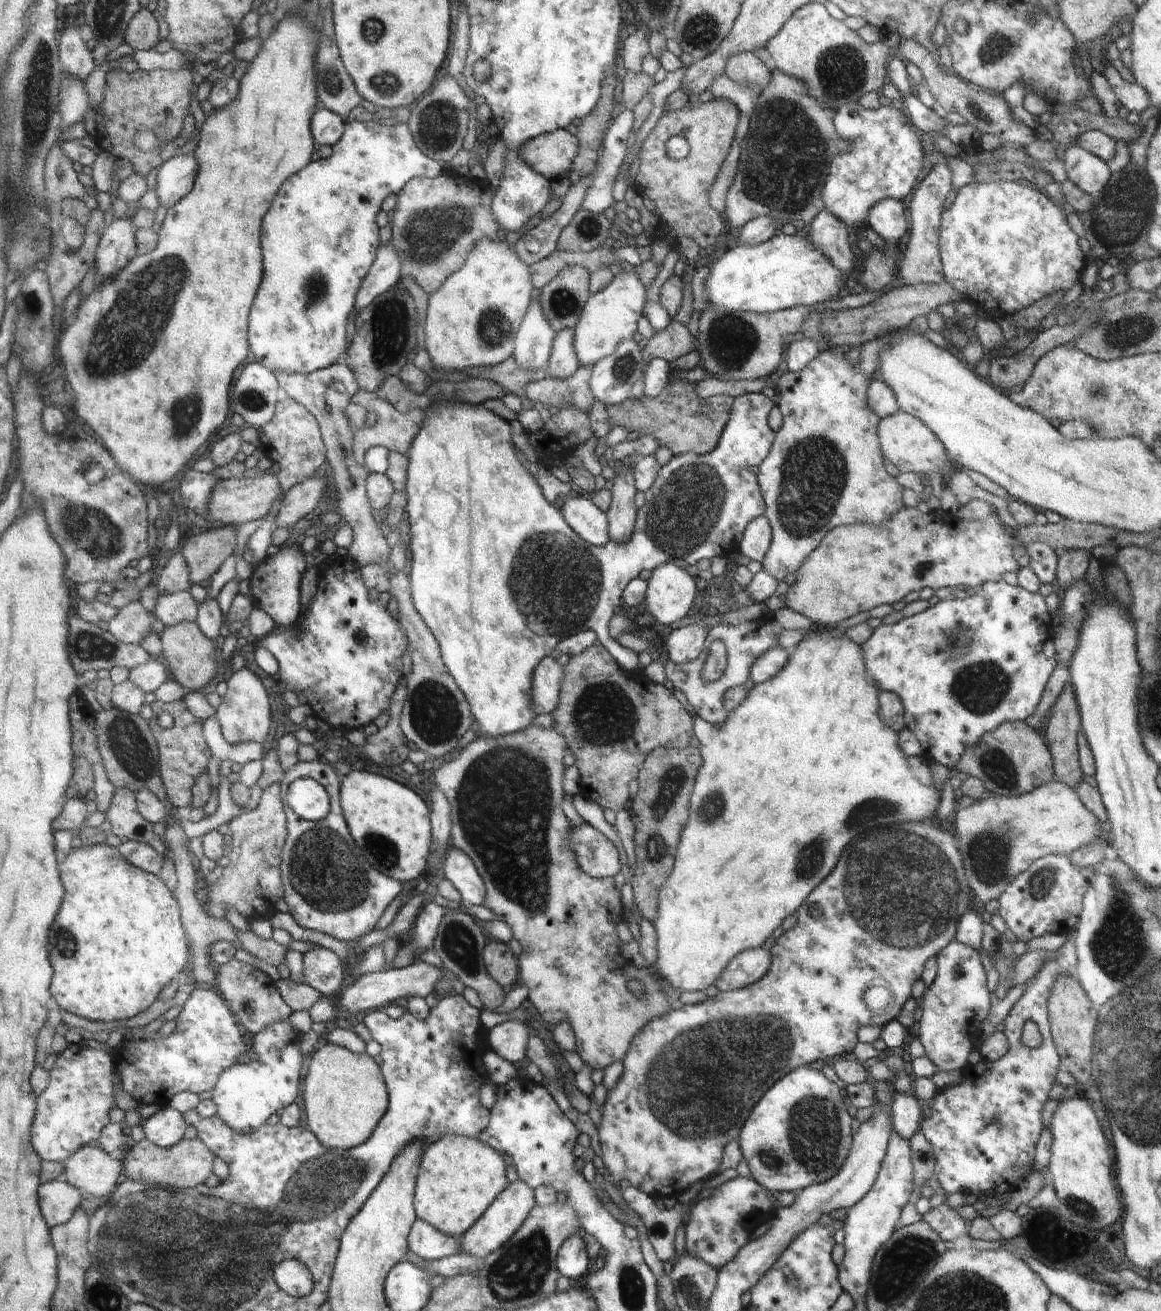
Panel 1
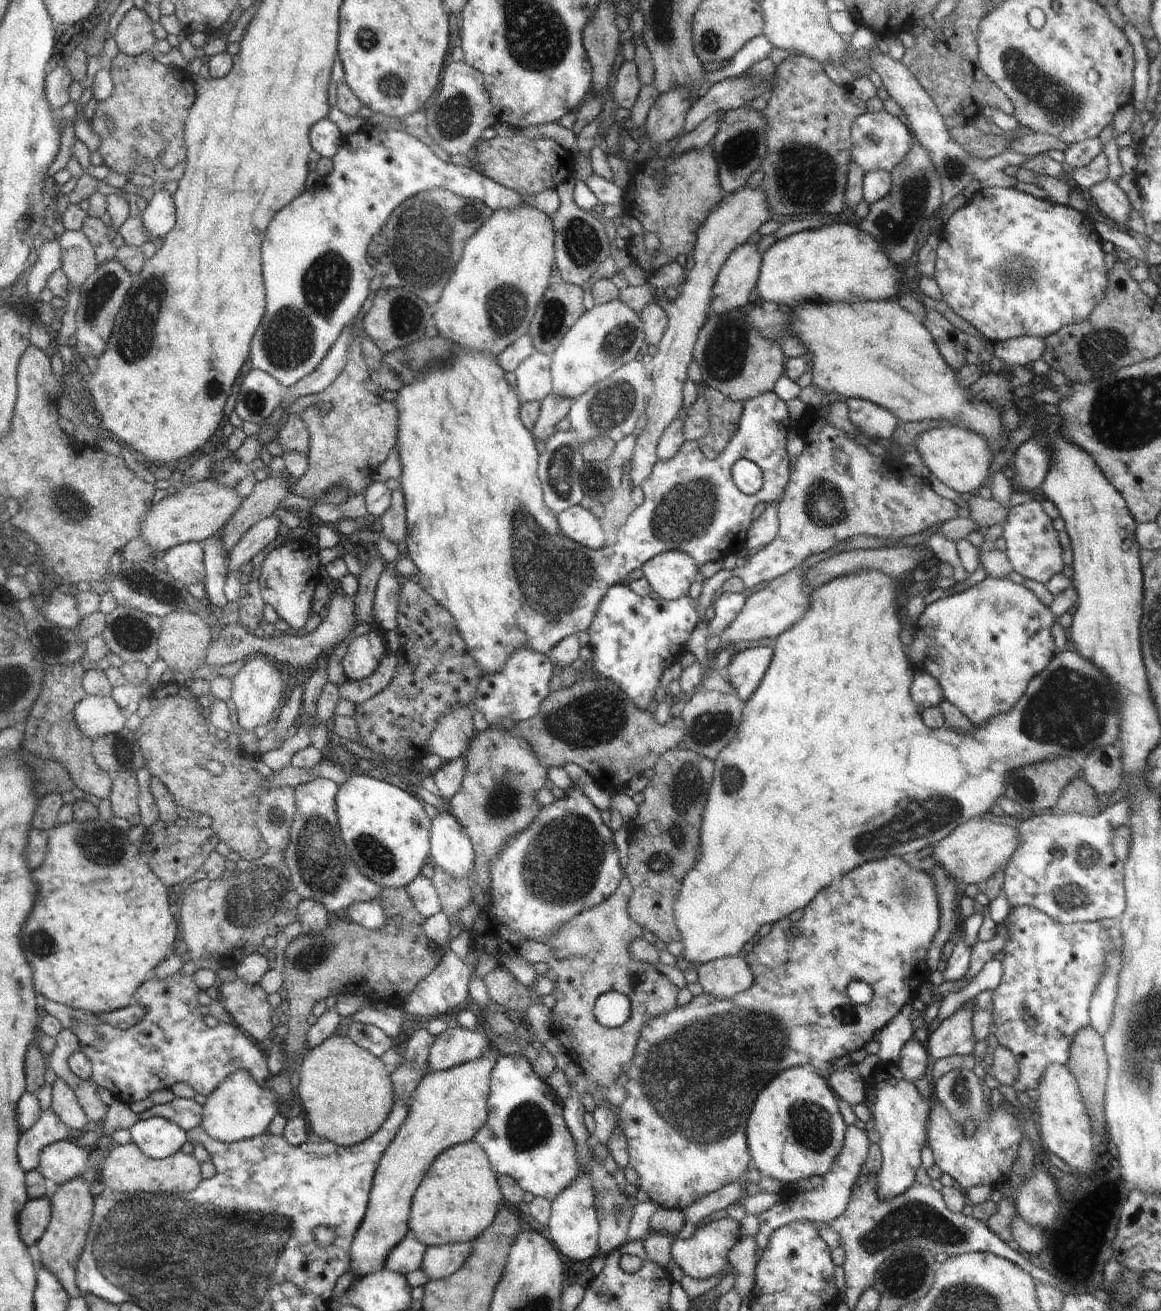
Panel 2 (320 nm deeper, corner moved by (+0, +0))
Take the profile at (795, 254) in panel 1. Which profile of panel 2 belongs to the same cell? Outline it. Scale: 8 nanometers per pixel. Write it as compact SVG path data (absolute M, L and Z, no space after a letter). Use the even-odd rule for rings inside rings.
M826 220L820 228L793 233L770 246L761 258L761 276L754 292L755 301L776 302L786 310L800 301L847 303L885 301L892 300L897 294L897 278L900 270L893 266L888 255L872 235L848 223L833 223Z

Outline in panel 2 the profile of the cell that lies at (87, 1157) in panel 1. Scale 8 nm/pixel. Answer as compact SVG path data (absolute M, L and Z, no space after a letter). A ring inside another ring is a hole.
M69 1139L54 1143L41 1156L40 1170L59 1185L84 1176L91 1167L90 1148L74 1143Z

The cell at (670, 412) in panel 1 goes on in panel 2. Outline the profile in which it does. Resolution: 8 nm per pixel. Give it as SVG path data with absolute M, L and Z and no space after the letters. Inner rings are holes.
M700 388L700 395L708 399L711 414L708 415L712 425L709 432L699 438L701 450L706 457L715 459L724 452L730 439L734 436L743 413L744 401L729 399L722 391Z

